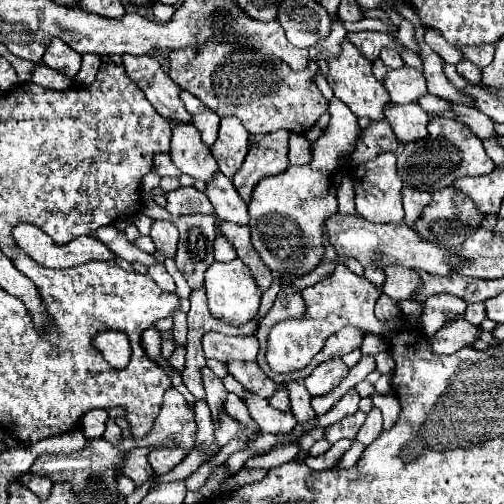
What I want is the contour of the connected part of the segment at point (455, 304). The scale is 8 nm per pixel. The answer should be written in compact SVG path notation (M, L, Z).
M431 295L425 305L423 305L423 313L419 317L419 329L431 337L433 333L437 333L449 319L463 315L465 313L467 303L455 295Z

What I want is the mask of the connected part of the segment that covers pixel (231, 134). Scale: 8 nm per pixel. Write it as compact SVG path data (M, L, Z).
M223 117L219 123L219 137L211 147L219 169L225 177L233 177L241 167L249 147L247 129L235 117Z

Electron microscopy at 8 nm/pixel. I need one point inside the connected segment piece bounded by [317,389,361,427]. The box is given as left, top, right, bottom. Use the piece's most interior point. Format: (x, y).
(349, 403)

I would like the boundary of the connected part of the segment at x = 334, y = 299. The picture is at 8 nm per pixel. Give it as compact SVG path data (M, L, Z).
M337 265L329 277L321 279L313 287L303 289L301 293L305 299L305 315L301 319L283 319L269 333L265 357L273 371L289 373L307 367L315 353L321 351L327 337L345 325L359 327L365 333L383 335L385 323L373 315L373 307L381 291L375 291L375 287L371 287L371 283L367 283L365 277L357 277L345 265Z

